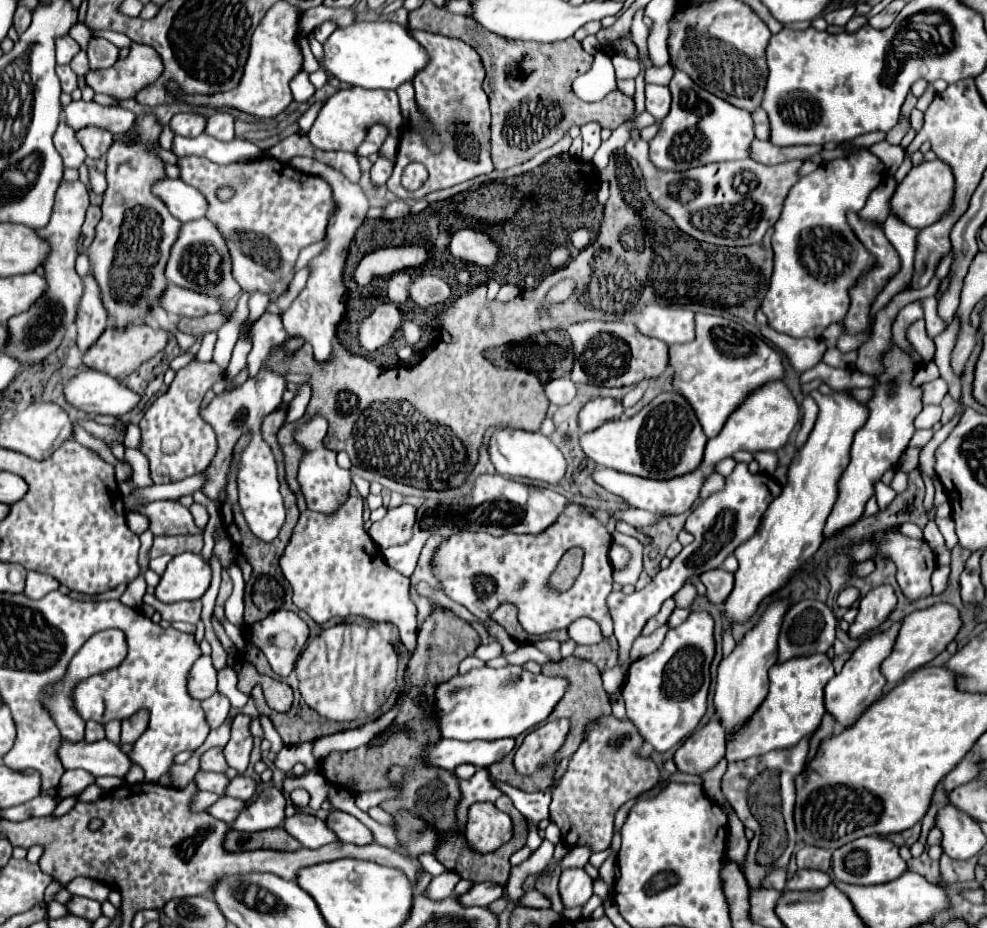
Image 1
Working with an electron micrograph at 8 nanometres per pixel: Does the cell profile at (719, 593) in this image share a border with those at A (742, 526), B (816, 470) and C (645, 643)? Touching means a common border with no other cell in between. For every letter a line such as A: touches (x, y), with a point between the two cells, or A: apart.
A: touches (708, 570)
B: touches (732, 587)
C: apart

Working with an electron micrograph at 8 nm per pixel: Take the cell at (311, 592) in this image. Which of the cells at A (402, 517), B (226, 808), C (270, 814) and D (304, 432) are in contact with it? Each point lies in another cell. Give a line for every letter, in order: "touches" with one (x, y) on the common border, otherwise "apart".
A: touches (374, 542)
B: apart
C: apart
D: touches (327, 513)

